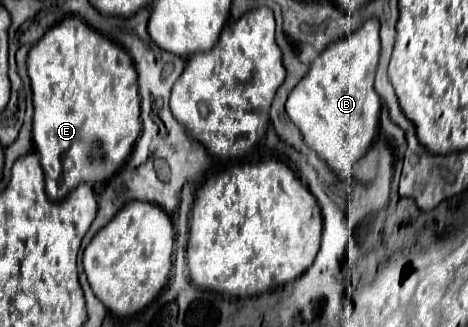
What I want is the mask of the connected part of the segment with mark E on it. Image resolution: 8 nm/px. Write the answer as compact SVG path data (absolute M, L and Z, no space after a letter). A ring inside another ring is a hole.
M68 16L32 46L28 54L28 76L34 102L32 136L46 176L46 196L52 202L58 202L82 182L98 184L112 178L128 160L136 138L140 136L138 74L130 54L82 20Z

